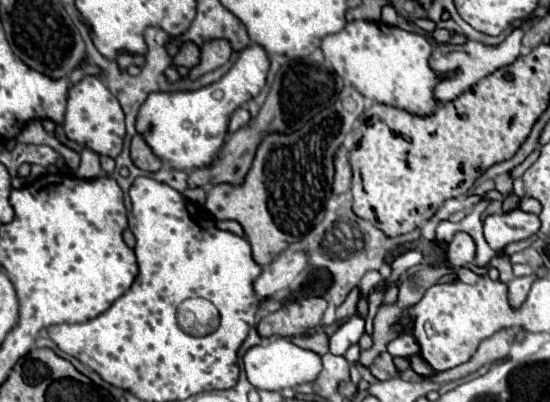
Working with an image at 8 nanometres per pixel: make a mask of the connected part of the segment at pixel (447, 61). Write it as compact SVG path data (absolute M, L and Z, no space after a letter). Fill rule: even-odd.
M513 29L511 35L497 47L489 47L477 41L465 41L463 45L437 45L433 49L433 55L429 57L429 67L441 77L435 85L435 99L437 103L447 103L455 97L459 97L463 91L473 87L477 81L487 77L489 73L513 63L519 57L521 51L521 37L523 29ZM451 73L451 77L447 77Z

